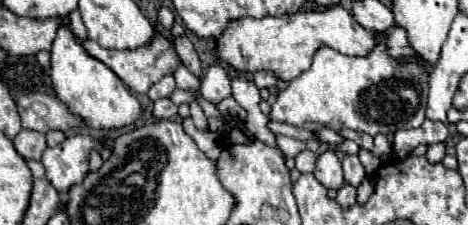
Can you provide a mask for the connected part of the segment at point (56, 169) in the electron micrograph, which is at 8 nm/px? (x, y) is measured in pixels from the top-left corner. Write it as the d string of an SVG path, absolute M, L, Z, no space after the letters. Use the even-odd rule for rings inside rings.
M87 135L67 137L61 145L47 147L43 151L41 163L51 185L59 193L67 193L73 183L81 183L89 165L89 153L91 149L99 151L99 147L99 139Z

